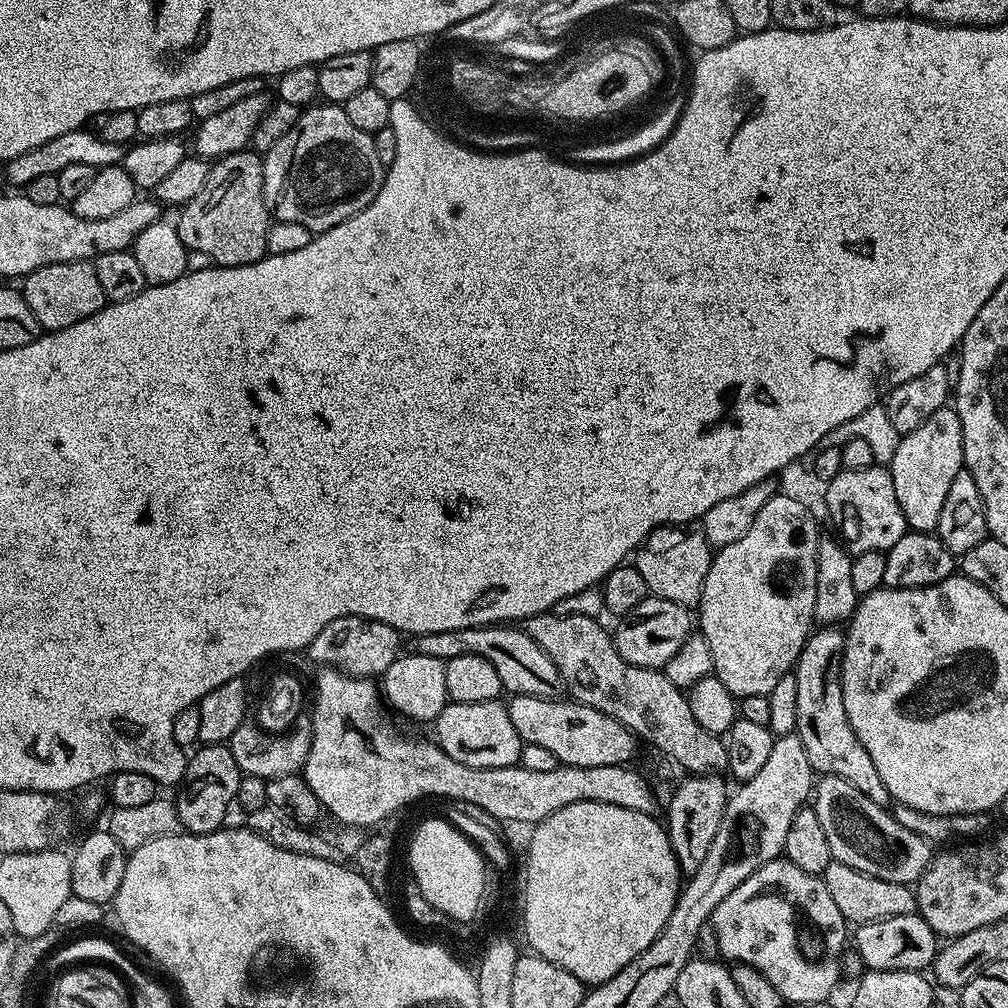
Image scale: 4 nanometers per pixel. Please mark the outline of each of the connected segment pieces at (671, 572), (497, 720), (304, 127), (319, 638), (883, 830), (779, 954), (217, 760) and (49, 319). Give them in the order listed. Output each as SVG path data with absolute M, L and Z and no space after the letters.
M665 526L656 528L634 553L634 567L646 581L649 593L692 610L702 598L702 586L712 565L714 549L706 542L700 526Z
M500 700L490 702L466 702L449 704L434 721L435 743L450 758L475 768L510 768L519 765L522 741L514 722L510 722L507 703Z
M320 102L309 106L300 113L298 122L285 136L278 138L274 146L263 153L264 162L264 201L269 213L276 220L302 222L314 234L319 234L346 222L358 214L378 194L384 181L386 165L378 162L378 153L374 151L373 133L358 130L350 118L346 118L343 107L331 102Z
M343 616L334 618L330 626L318 630L311 644L306 649L306 655L317 660L317 665L338 668L349 676L363 676L365 678L380 678L401 655L400 640L402 634L394 626L386 626L386 622L378 622L361 616Z
M820 776L815 781L814 807L822 830L826 830L826 842L830 842L833 860L854 866L854 870L862 870L874 878L909 886L915 885L928 869L934 855L933 845L924 836L906 830L888 808L879 808L870 802L862 790L854 790L842 777Z
M786 858L766 862L766 866L754 870L754 874L750 874L742 886L730 890L730 894L718 902L710 921L711 928L720 947L719 955L725 961L754 966L762 975L770 978L778 994L789 1005L827 1001L836 983L842 980L846 951L844 943L850 940L849 925L842 918L834 898L830 898L830 890L826 890L823 879L806 874L806 870L798 870L798 866Z
M227 743L206 744L189 755L186 774L178 785L180 793L174 796L178 818L185 833L218 832L225 827L227 820L224 819L228 816L228 807L233 807L241 775L238 762L234 762L234 754Z
M82 260L47 264L23 277L22 284L26 306L30 306L34 318L38 318L41 329L50 332L74 326L74 322L82 322L82 318L90 318L106 303L95 267Z

